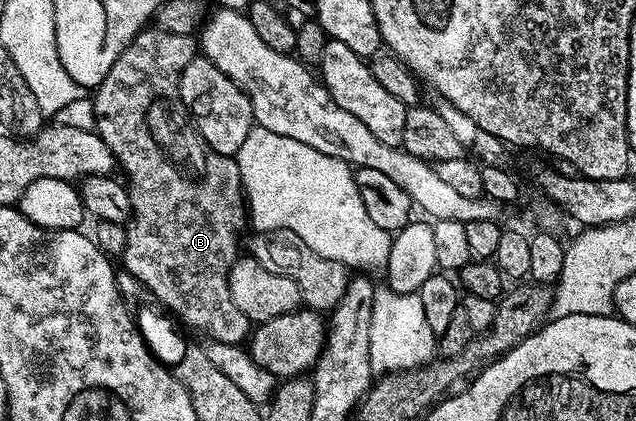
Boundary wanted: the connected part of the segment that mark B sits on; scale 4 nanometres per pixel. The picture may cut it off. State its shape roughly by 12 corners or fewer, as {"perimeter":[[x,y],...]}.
{"perimeter":[[144,28],[93,93],[131,180],[124,270],[231,269],[234,156],[179,94],[194,36]]}

